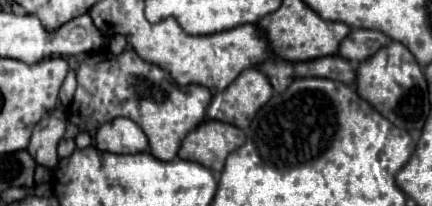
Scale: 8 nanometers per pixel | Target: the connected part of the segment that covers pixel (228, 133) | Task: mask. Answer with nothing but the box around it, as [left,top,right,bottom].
[178,120,246,174]

